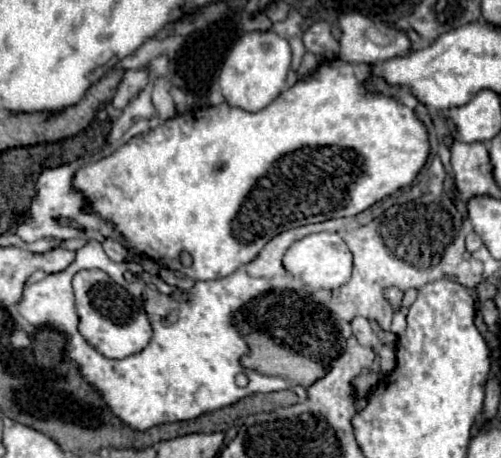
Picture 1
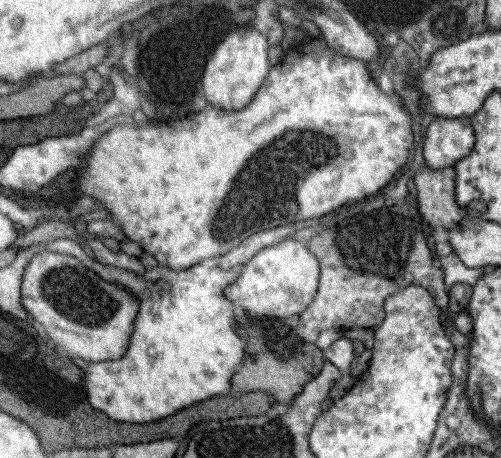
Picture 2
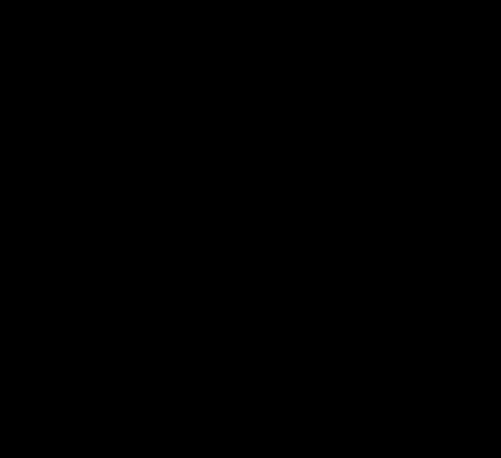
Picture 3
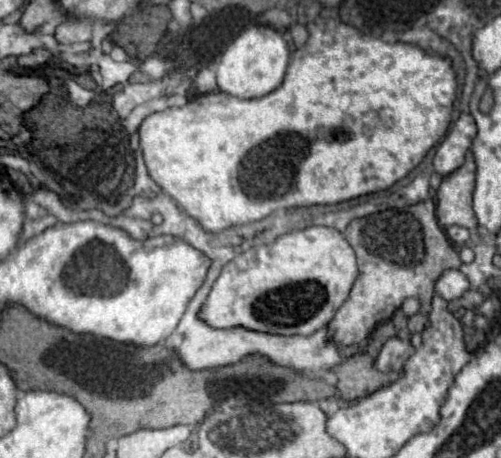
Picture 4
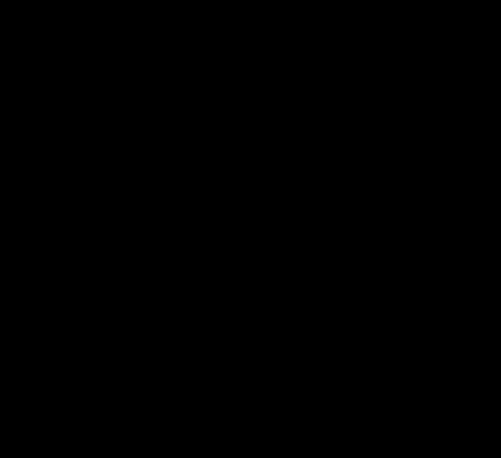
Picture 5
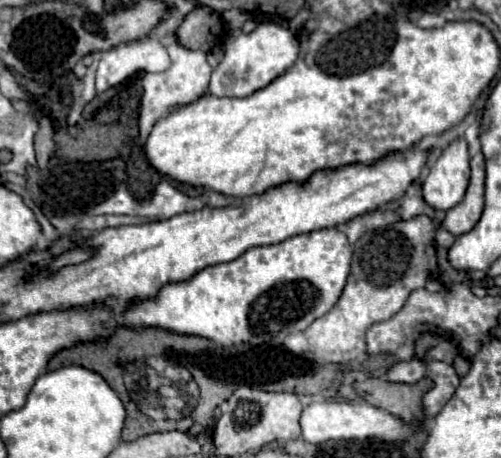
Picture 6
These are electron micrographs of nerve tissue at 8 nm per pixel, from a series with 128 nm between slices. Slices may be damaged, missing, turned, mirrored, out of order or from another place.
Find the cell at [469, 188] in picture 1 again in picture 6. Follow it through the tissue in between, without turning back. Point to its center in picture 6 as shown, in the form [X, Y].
[460, 219]

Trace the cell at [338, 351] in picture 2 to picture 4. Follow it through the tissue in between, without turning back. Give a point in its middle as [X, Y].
[394, 355]

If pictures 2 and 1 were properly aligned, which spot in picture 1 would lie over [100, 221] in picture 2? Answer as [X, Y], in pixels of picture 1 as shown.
[128, 229]

